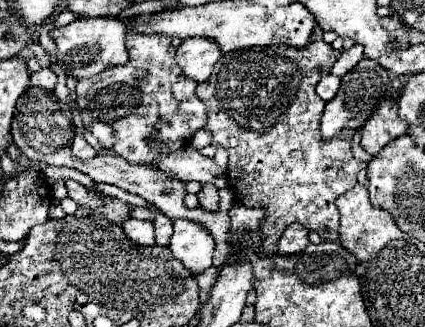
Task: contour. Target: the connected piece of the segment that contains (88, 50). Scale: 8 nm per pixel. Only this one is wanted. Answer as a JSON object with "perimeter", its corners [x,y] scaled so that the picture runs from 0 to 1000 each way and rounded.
{"perimeter":[[[188,55],[160,80],[127,86],[122,122],[132,135],[132,177],[155,232],[179,245],[216,239],[264,202],[287,202],[301,183],[301,159],[292,141],[296,80],[273,55]]]}

